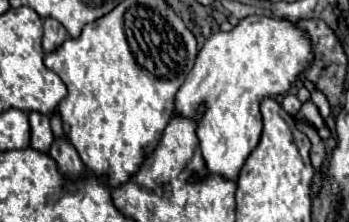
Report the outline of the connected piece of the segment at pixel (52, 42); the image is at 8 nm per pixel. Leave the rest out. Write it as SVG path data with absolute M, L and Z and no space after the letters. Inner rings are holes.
M50 17L44 19L44 39L42 39L42 45L44 45L46 53L56 51L66 39L68 39L68 31L56 19L50 19Z

